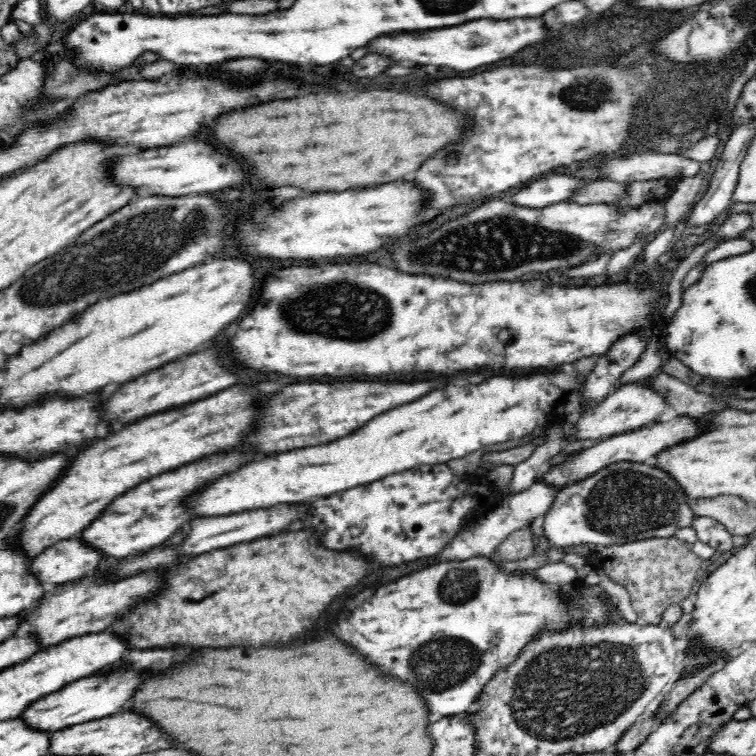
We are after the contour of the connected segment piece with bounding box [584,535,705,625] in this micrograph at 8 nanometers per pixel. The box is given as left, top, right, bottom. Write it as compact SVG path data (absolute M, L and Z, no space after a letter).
M676 535L670 538L616 542L608 546L588 545L590 550L584 554L584 559L594 568L602 568L614 582L626 588L640 625L658 625L667 606L687 598L696 584L698 570L705 562L694 554L690 543L678 539Z

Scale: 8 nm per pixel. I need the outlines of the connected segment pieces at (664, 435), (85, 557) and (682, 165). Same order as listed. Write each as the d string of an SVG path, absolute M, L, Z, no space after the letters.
M678 416L678 418L670 420L670 422L662 422L662 420L659 422L660 424L654 424L652 428L642 428L642 430L628 432L628 434L621 433L620 435L614 436L614 438L610 438L610 440L596 443L590 448L580 451L573 458L573 461L568 459L563 465L550 469L543 476L543 481L552 486L565 487L576 481L587 479L599 470L622 460L632 460L632 462L642 462L642 464L654 466L656 464L656 460L654 460L656 454L660 454L664 448L670 448L670 446L674 446L678 442L696 438L702 432L702 428L704 428L698 420L688 418L688 416Z
M76 535L41 551L31 562L30 570L44 586L51 588L94 574L102 560L104 554L100 550L84 544L81 535Z
M634 154L624 158L610 158L602 164L600 170L608 176L608 180L630 184L633 181L673 179L681 175L694 178L700 174L702 164L677 156L677 154Z

